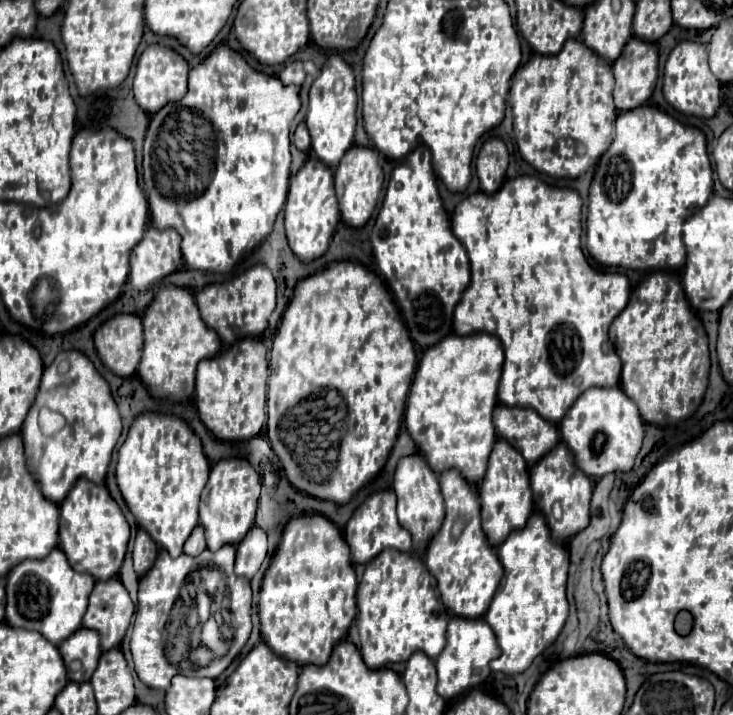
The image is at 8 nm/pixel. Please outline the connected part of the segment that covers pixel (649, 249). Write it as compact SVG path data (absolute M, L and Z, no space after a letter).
M639 106L629 114L619 114L615 138L593 174L589 190L589 214L585 227L587 252L601 266L625 270L665 270L677 272L685 266L685 246L681 242L683 222L695 214L713 192L713 170L707 156L705 134L679 124L655 106Z

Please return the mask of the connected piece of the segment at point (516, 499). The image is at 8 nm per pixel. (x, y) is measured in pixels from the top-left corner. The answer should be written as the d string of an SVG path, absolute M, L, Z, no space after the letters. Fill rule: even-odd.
M501 438L497 440L489 456L489 468L479 486L479 498L481 498L481 524L491 546L505 542L509 532L523 528L533 512L533 496L531 496L529 470L525 466L525 460L521 458L521 454L517 454L517 450L513 450Z

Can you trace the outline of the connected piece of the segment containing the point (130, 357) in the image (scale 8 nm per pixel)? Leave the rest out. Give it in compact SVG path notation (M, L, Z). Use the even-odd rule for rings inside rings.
M117 314L95 332L95 348L101 362L117 376L127 378L141 358L141 320L133 314Z

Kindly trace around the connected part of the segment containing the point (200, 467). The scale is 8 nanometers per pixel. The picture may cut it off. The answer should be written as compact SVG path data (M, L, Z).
M145 412L135 418L127 434L127 440L119 448L117 484L137 524L157 542L157 546L165 548L171 558L177 558L183 554L185 540L189 538L193 528L199 524L197 506L199 506L201 492L207 484L207 478L209 478L209 460L203 454L201 440L181 418L165 416L165 414L151 414L151 412Z

